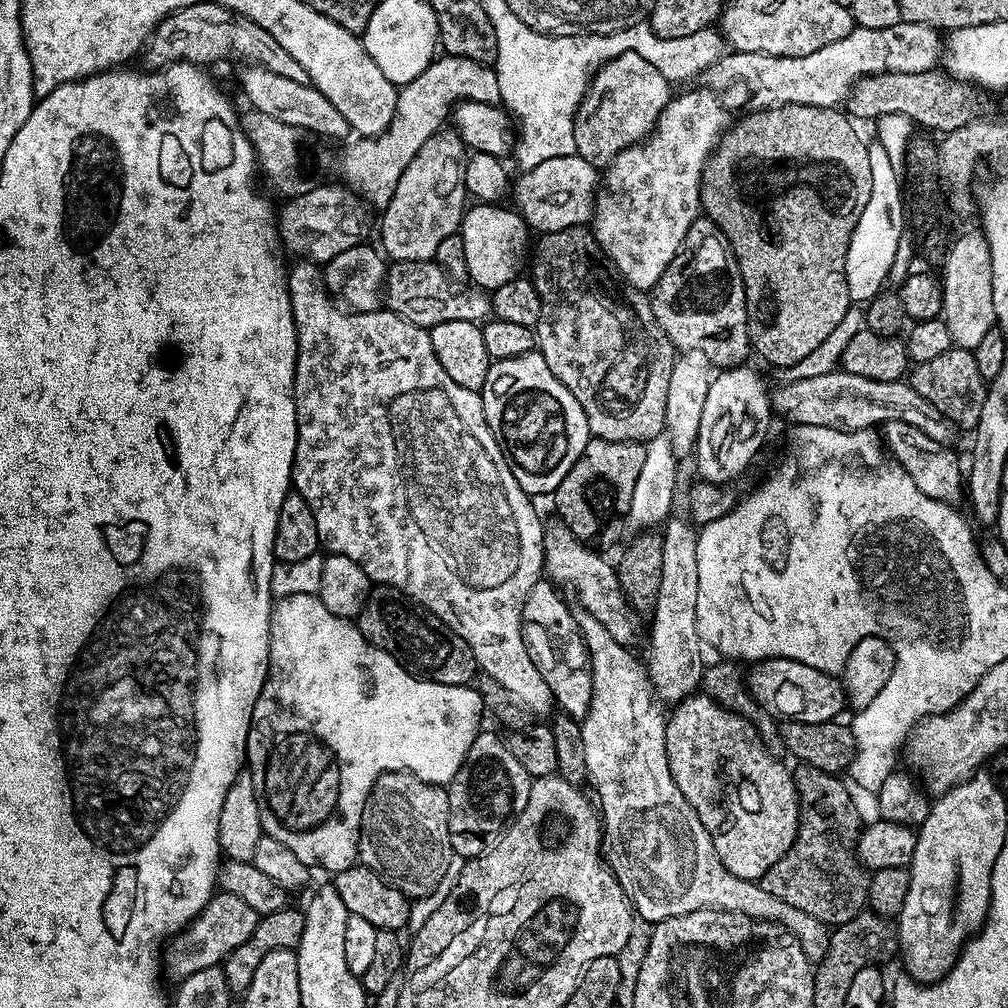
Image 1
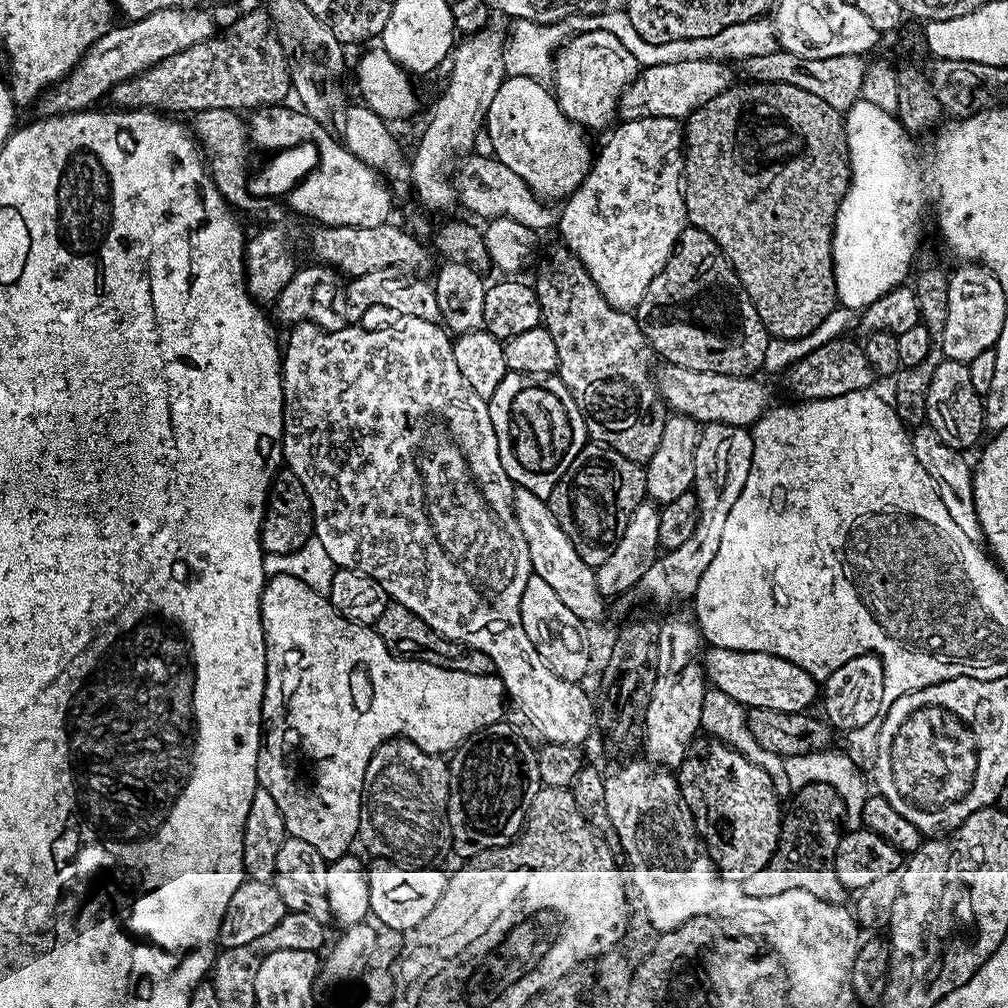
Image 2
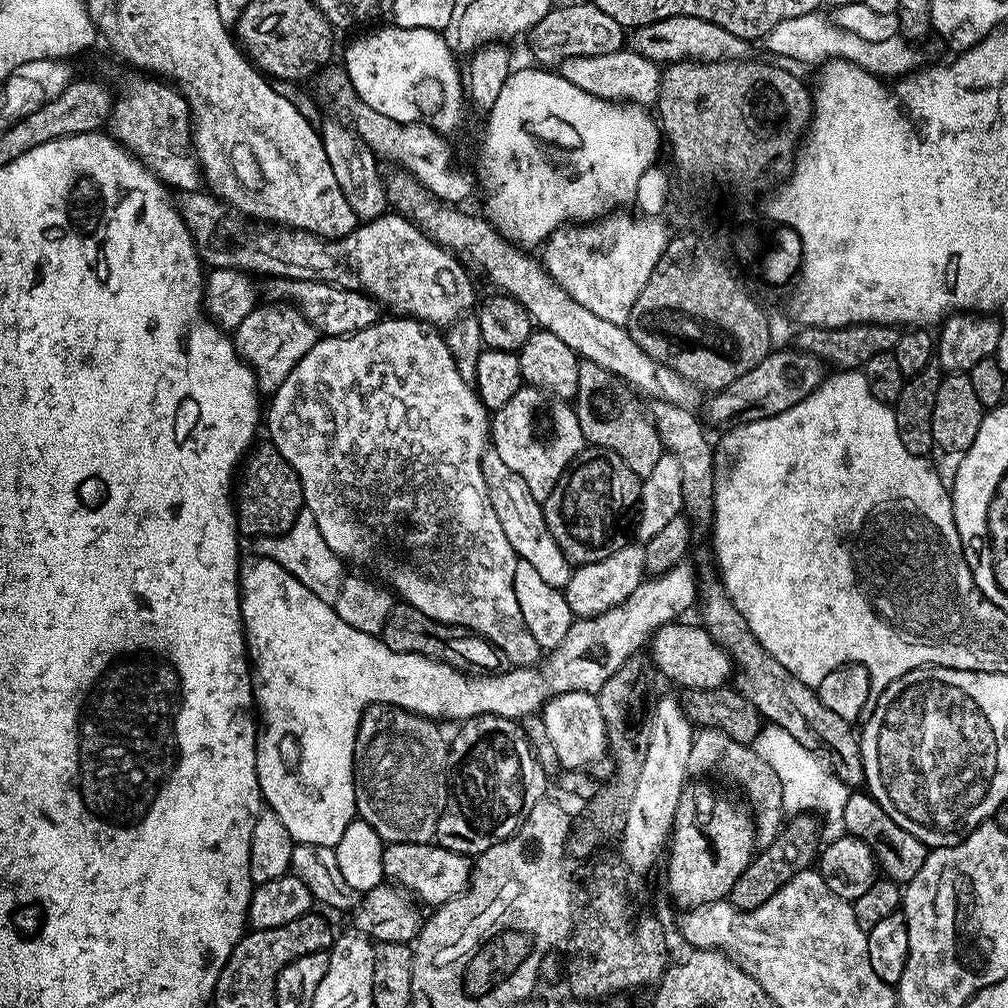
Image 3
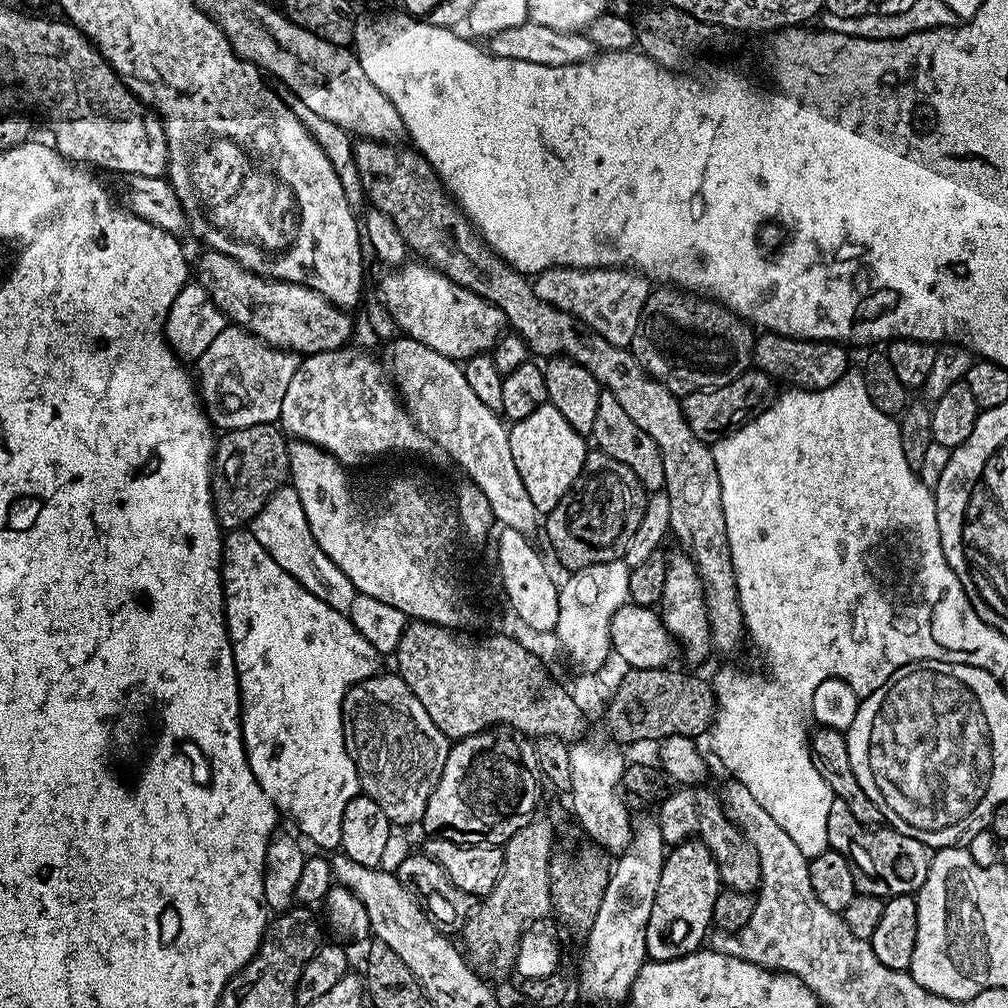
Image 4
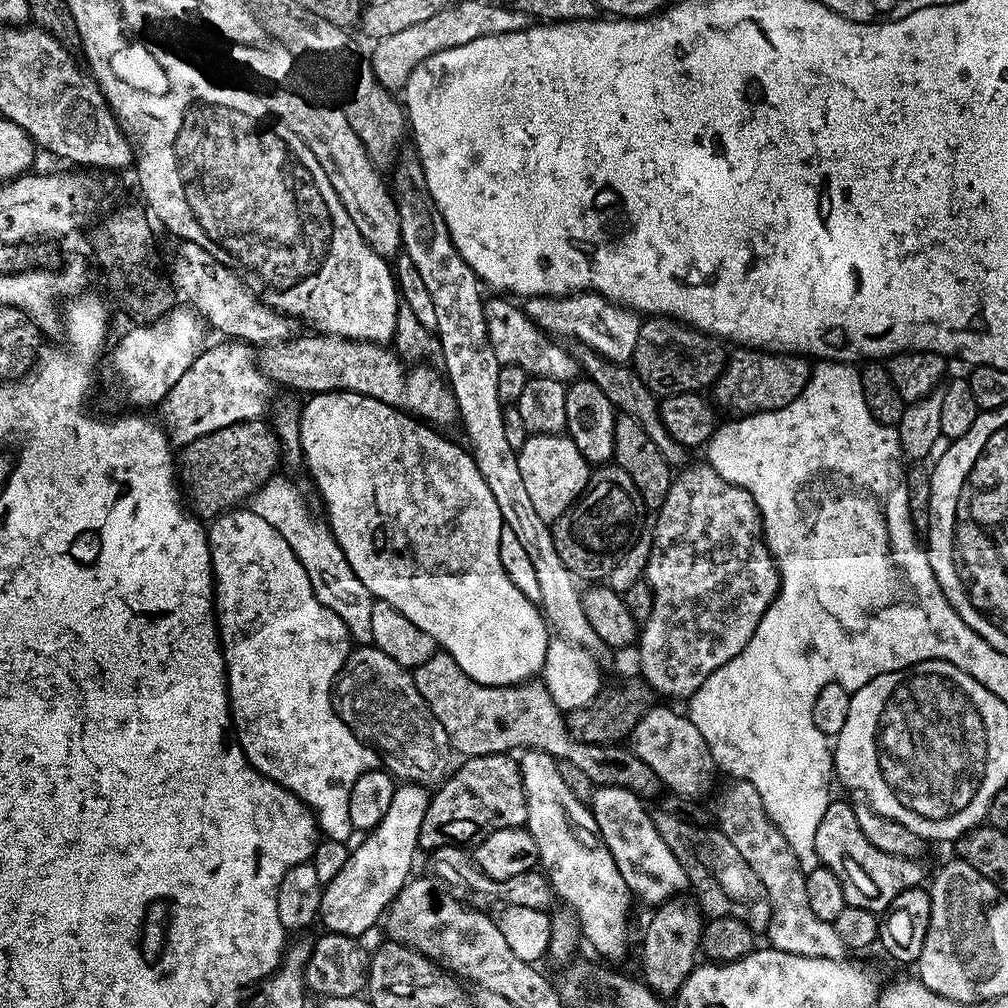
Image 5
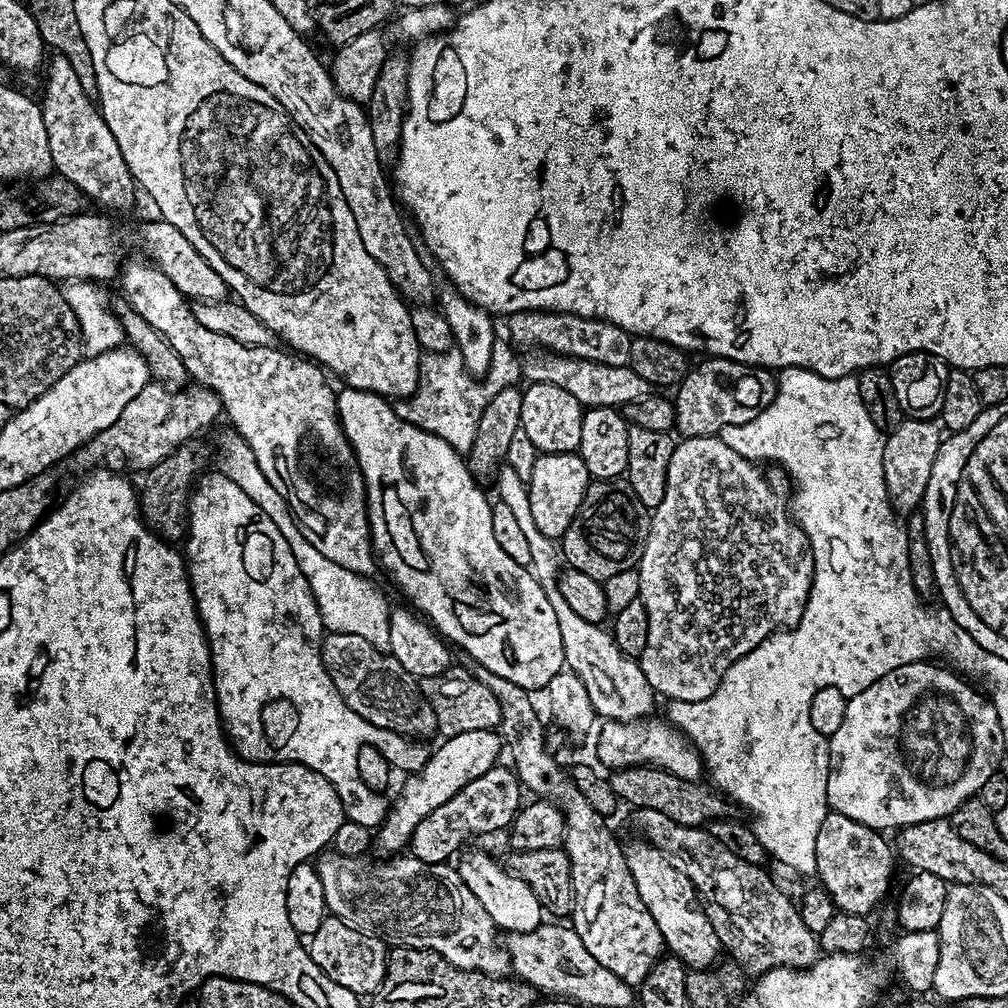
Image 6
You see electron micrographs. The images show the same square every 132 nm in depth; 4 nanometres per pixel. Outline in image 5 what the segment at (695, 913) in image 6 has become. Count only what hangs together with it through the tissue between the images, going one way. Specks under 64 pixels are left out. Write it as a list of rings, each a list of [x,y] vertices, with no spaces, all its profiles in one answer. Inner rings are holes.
[[[600,786],[595,789],[590,807],[596,823],[596,831],[604,839],[604,844],[614,854],[614,862],[633,897],[645,900],[651,906],[659,906],[665,900],[679,897],[683,888],[689,887],[686,870],[674,858],[670,846],[658,834],[652,812],[644,809],[645,801],[625,788]]]

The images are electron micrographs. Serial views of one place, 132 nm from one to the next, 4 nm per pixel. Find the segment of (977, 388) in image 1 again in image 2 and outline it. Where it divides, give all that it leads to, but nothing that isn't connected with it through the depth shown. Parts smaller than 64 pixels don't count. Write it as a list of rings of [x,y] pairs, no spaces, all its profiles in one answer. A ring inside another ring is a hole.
[[[944,359],[938,366],[928,386],[925,414],[927,427],[936,431],[938,438],[942,438],[946,446],[969,450],[976,443],[981,443],[980,435],[985,435],[986,432],[984,401],[978,390],[974,390],[967,364]]]

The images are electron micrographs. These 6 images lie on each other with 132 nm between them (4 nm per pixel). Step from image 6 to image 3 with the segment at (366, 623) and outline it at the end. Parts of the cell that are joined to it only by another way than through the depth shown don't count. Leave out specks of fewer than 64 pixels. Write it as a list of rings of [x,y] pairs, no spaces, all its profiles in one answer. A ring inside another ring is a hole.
[[[302,510],[294,522],[294,526],[286,534],[281,536],[261,536],[255,541],[255,551],[261,556],[278,562],[294,578],[298,578],[307,588],[314,590],[322,602],[335,605],[338,598],[338,590],[342,586],[346,575],[345,565],[340,557],[326,546],[326,538],[322,538],[322,530],[318,530],[318,522],[314,522],[314,514]]]

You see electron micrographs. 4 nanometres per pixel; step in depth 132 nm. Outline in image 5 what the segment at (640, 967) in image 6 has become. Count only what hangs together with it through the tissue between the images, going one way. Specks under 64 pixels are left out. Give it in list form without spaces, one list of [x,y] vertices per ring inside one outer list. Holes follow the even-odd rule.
[[[536,748],[521,751],[518,756],[522,786],[526,794],[526,810],[528,811],[527,829],[533,835],[540,855],[539,867],[546,873],[553,893],[560,896],[565,905],[576,913],[580,920],[580,931],[583,939],[592,943],[596,952],[604,956],[620,956],[628,944],[628,907],[634,903],[634,897],[626,886],[626,878],[618,871],[614,862],[614,854],[604,844],[604,839],[596,831],[596,823],[592,817],[591,807],[584,804],[572,793],[566,777],[560,773],[561,765],[555,756],[539,752]]]

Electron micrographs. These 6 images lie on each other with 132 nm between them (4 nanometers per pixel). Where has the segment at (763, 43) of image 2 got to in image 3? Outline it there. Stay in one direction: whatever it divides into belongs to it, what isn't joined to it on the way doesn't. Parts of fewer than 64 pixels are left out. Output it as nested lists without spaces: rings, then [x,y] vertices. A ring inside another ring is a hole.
[[[819,11],[798,15],[797,18],[780,22],[774,30],[768,33],[764,43],[778,58],[794,58],[795,61],[805,65],[812,62],[822,64],[826,60],[846,60],[881,78],[896,78],[907,75],[921,67],[924,62],[920,53],[910,52],[909,43],[898,34],[894,38],[886,38],[885,41],[866,42],[864,38],[859,38],[856,34],[842,30],[833,19],[828,18],[826,20],[822,12]]]

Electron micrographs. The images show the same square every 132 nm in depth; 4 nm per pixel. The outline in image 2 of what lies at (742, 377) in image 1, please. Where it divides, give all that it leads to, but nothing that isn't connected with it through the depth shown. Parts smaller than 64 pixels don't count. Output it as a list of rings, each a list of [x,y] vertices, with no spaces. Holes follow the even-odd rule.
[[[710,424],[701,431],[700,441],[694,454],[694,491],[698,502],[698,518],[694,534],[682,542],[682,546],[667,549],[657,555],[654,566],[642,574],[638,585],[648,600],[656,604],[668,604],[672,599],[684,600],[695,597],[698,582],[706,574],[706,566],[714,562],[718,554],[718,545],[722,543],[722,530],[726,527],[726,518],[746,486],[748,471],[752,465],[752,434],[748,428],[739,428],[733,424]]]

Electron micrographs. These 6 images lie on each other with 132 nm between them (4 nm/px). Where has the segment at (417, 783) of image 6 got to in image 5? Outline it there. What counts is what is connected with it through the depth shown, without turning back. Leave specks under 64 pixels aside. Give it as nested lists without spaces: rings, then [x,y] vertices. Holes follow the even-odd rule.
[[[404,782],[396,787],[385,817],[363,837],[365,839],[356,848],[351,849],[341,873],[321,891],[318,918],[328,932],[360,938],[379,917],[383,917],[388,905],[411,877],[429,799],[430,792],[425,785]]]

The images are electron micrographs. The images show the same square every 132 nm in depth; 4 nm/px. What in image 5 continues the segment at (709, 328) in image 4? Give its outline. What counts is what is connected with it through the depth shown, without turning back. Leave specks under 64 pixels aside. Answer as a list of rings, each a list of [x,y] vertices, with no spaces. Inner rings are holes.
[[[666,316],[645,319],[638,330],[638,342],[630,364],[652,393],[663,398],[683,392],[700,392],[711,389],[728,362],[729,353],[715,336],[690,328]]]

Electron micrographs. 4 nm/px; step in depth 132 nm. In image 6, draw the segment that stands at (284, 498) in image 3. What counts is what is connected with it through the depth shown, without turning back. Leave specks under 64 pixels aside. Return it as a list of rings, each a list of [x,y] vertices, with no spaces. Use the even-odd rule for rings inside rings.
[[[193,438],[188,443],[178,446],[169,456],[162,458],[154,467],[143,473],[141,484],[138,484],[140,502],[140,519],[148,529],[165,542],[183,541],[188,526],[188,498],[192,495],[194,485],[210,464],[210,448],[199,444]]]

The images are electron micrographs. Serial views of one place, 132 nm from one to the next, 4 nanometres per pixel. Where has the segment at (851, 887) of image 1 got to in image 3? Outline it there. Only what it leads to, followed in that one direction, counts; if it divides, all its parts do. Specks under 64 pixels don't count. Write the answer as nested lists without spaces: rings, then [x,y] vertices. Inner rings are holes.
[[[812,814],[793,815],[781,827],[774,843],[759,849],[746,866],[746,870],[738,874],[738,882],[734,882],[730,894],[726,897],[728,903],[740,912],[749,912],[762,906],[762,902],[770,899],[786,881],[794,878],[794,874],[807,872],[817,863],[821,844],[822,828],[817,817]]]

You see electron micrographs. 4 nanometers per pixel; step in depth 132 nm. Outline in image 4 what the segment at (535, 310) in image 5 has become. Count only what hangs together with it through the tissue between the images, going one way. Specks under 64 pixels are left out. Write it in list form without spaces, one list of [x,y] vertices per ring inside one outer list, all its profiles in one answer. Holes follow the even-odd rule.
[[[547,268],[532,280],[532,289],[542,302],[550,302],[550,306],[560,308],[566,314],[578,318],[586,326],[590,326],[606,342],[619,348],[628,348],[634,338],[634,330],[638,330],[638,318],[642,314],[642,306],[650,291],[650,281],[647,276],[641,276],[635,270],[624,268]]]

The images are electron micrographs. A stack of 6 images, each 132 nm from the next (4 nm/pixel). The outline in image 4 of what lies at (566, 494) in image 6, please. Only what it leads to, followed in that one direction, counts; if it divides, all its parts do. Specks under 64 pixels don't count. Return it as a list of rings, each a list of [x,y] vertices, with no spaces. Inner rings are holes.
[[[547,402],[538,406],[534,414],[526,414],[526,418],[515,421],[508,433],[510,455],[514,457],[514,466],[518,466],[518,474],[522,474],[522,486],[526,486],[530,502],[534,502],[537,513],[552,512],[585,471],[584,459],[588,456],[585,437],[580,436],[578,430],[558,414],[556,407]]]

